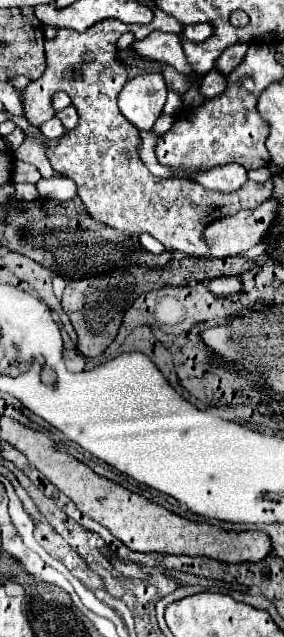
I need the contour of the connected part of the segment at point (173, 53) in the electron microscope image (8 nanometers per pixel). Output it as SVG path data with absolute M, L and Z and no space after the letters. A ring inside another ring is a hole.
M154 30L150 32L144 40L138 40L132 44L132 48L144 56L144 58L152 58L152 60L162 60L172 64L176 70L182 70L184 74L190 74L192 68L184 58L182 46L180 46L180 36L172 34L172 32L160 32Z

